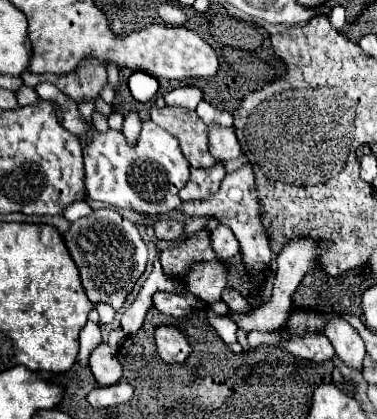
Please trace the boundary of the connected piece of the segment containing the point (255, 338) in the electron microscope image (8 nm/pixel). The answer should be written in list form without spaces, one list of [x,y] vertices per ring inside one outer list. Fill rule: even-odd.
[[[248,332],[248,344],[250,348],[258,348],[260,344],[276,344],[280,340],[280,336],[274,332]]]

